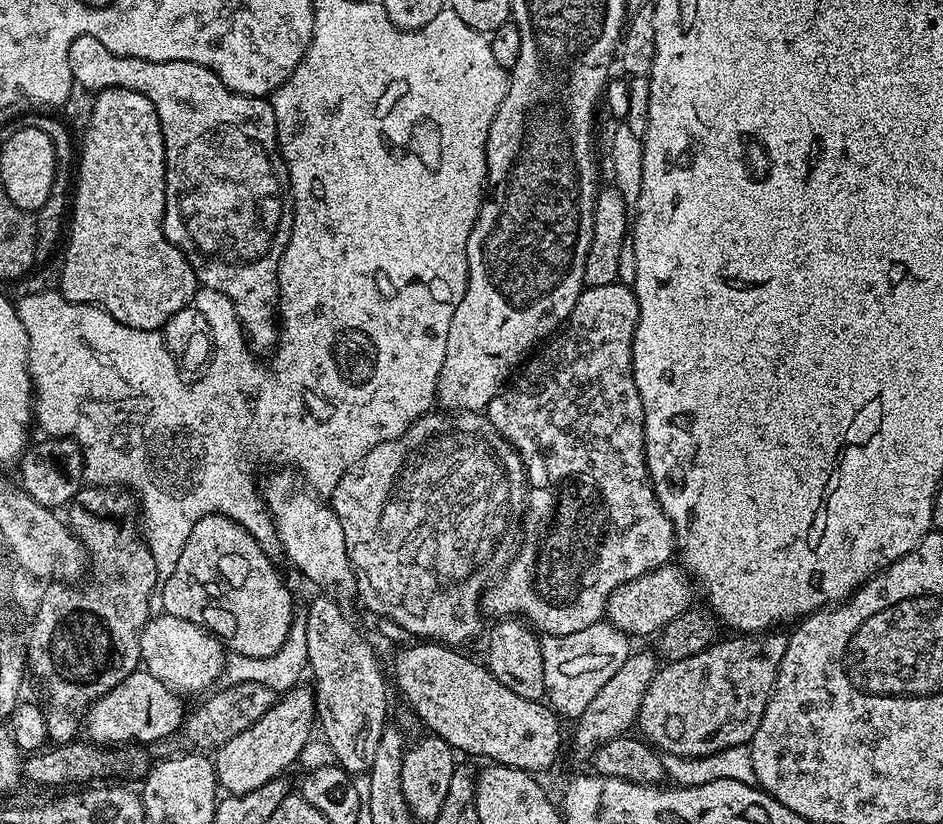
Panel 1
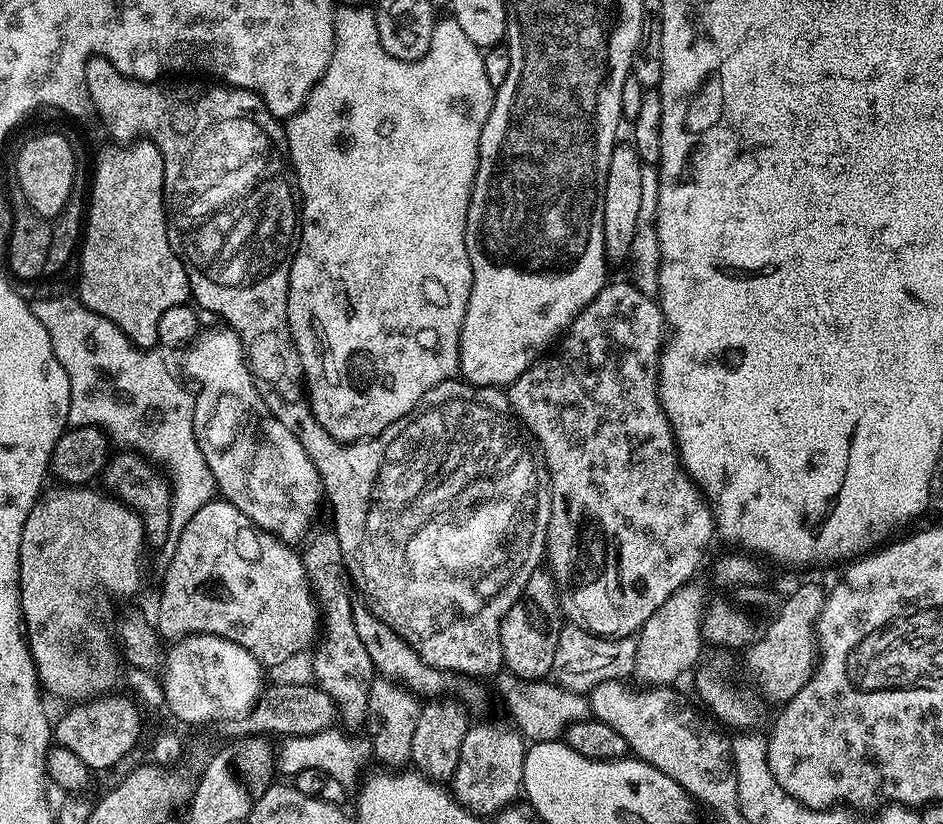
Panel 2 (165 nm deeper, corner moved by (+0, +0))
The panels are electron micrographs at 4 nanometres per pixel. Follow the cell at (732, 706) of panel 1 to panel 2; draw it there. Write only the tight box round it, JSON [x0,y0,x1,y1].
[746,584,825,701]

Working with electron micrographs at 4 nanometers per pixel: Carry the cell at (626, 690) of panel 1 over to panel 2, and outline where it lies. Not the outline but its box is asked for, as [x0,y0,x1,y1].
[634,582,706,686]

